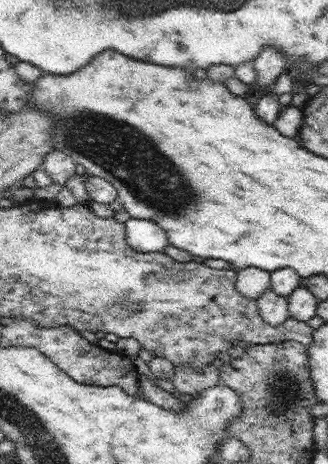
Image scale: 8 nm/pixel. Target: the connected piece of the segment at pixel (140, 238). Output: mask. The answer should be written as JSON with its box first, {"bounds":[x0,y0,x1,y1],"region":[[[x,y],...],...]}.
{"bounds":[124,218,169,252],"region":[[[129,218],[124,223],[127,243],[140,252],[164,251],[169,244],[166,231],[159,229],[156,223],[145,218]]]}

